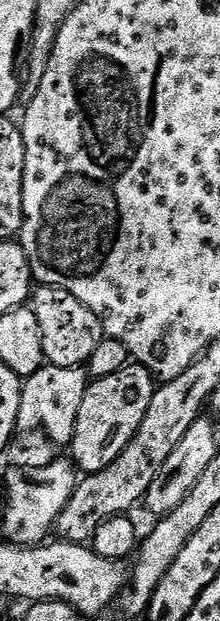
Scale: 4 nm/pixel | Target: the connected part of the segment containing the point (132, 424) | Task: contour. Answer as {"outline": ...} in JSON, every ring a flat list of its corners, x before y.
{"outline":[[130,363,123,366,115,375,107,375,90,380,87,391,83,395,83,403,79,406,79,419,75,419,75,435,71,446,71,460,82,474,98,473,103,471,131,443,135,431,139,431,139,423,143,423,143,415,147,415,147,407,151,407,155,378,148,369,142,365]]}

